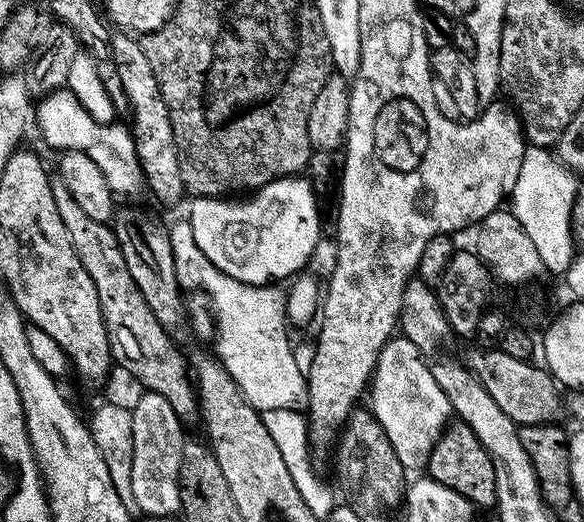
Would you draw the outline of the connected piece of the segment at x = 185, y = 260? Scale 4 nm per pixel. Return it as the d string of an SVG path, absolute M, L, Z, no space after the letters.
M187 219L171 224L169 235L180 286L187 292L202 291L211 296L214 353L251 407L261 414L272 409L305 412L309 405L307 374L296 359L288 335L287 292L277 284L244 283L222 273L198 248Z

